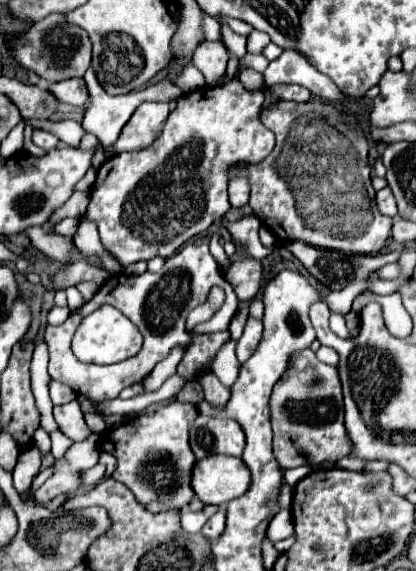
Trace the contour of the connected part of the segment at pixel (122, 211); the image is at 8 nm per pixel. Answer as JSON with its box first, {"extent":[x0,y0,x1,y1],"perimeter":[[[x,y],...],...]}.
{"extent":[86,79,274,267],"perimeter":[[[230,79],[220,87],[196,89],[178,99],[176,109],[170,113],[162,135],[156,143],[142,151],[116,153],[98,169],[98,179],[90,193],[86,217],[96,223],[102,245],[126,267],[136,261],[152,257],[174,255],[190,237],[206,231],[228,209],[228,167],[238,161],[260,163],[274,149],[274,133],[260,123],[264,95],[250,93],[240,81]]]}

